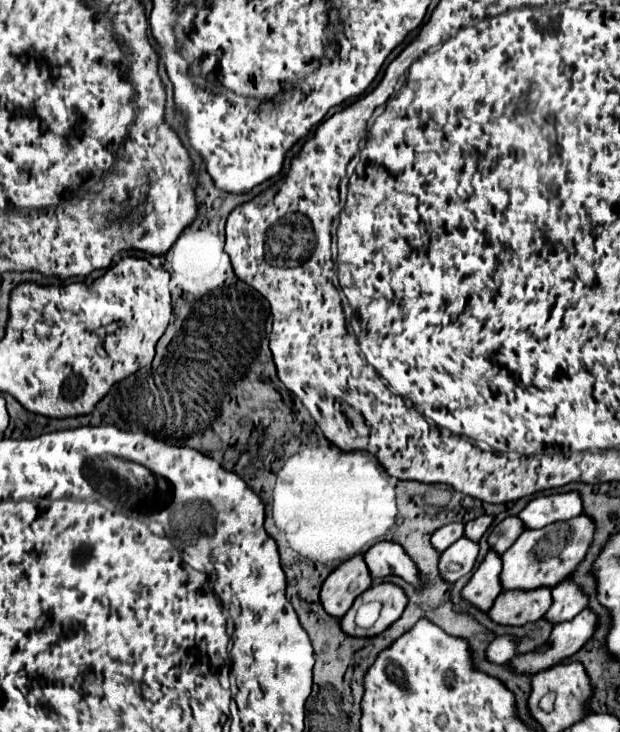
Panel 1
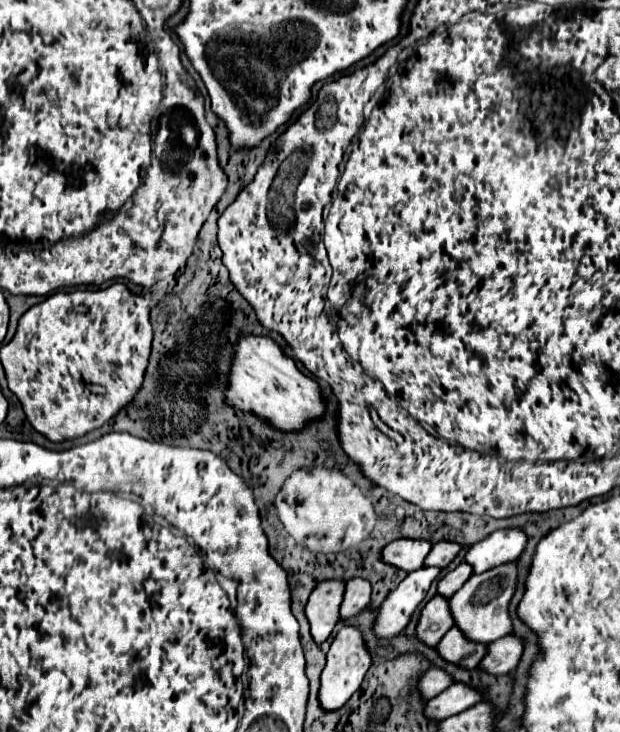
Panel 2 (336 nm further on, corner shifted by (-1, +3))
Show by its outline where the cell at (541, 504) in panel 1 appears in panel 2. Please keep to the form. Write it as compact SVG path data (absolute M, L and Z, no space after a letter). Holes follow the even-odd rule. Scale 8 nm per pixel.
M502 529L500 533L492 533L484 541L472 545L466 551L464 561L472 567L472 573L478 575L514 561L524 551L524 547L524 533L516 533L514 529Z

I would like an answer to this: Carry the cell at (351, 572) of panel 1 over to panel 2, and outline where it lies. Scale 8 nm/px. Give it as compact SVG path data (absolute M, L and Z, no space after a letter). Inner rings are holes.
M322 581L312 591L308 603L306 603L306 619L310 623L312 639L322 645L336 623L340 621L340 603L344 595L344 583L342 581Z

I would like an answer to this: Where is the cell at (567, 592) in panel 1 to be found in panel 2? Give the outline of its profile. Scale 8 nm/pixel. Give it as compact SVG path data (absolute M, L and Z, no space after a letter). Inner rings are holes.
M506 635L496 645L486 647L486 655L480 661L480 669L490 675L506 675L510 673L522 655L522 639L514 635Z

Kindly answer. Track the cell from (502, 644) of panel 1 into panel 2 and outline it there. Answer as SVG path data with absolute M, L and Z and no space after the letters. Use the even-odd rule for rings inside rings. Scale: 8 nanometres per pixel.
M432 667L432 669L428 669L426 673L420 675L416 689L418 689L418 695L424 701L428 701L428 699L436 697L438 693L442 693L442 689L446 689L448 685L452 685L452 679L442 669Z

